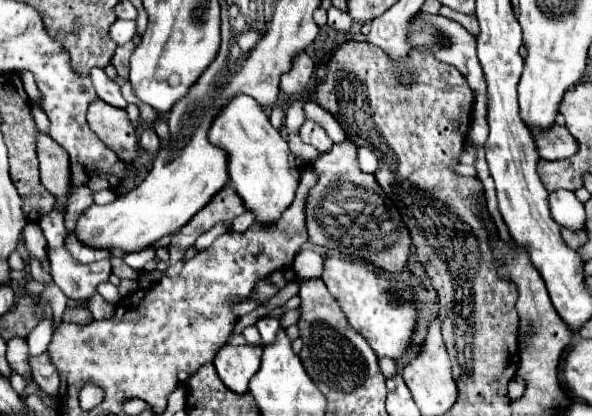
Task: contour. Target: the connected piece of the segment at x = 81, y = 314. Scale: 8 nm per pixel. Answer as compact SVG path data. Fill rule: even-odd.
M73 307L73 309L67 309L65 315L63 315L65 321L73 321L73 323L79 323L79 325L87 325L93 321L93 315L87 307Z

